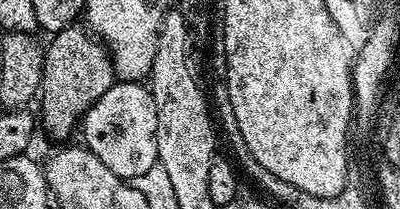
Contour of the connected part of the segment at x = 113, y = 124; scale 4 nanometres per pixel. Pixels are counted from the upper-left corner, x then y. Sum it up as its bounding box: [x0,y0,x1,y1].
[80,81,158,179]

